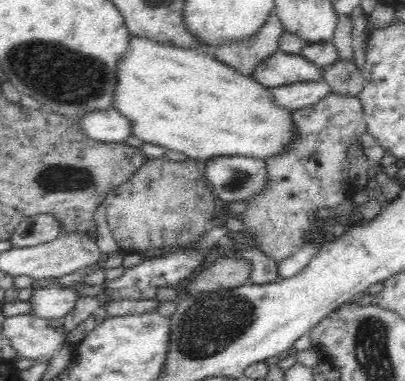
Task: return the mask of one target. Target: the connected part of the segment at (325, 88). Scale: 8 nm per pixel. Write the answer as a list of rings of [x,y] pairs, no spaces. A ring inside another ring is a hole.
[[[320,78],[319,82],[291,83],[285,86],[270,88],[270,98],[276,106],[293,112],[314,105],[331,92],[328,82]]]

